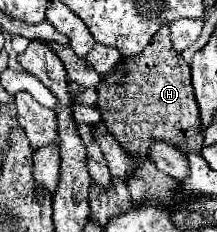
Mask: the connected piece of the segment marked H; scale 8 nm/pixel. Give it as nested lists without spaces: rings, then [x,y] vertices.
[[[163,26],[137,58],[125,58],[99,84],[99,110],[109,132],[131,154],[147,156],[153,140],[167,140],[183,154],[201,152],[199,108],[193,96],[189,64],[173,50],[169,26]]]

